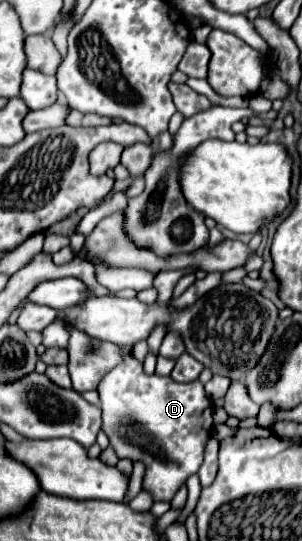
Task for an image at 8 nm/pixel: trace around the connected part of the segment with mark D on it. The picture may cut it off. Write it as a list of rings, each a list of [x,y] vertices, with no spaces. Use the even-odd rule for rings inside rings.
[[[124,356],[124,364],[116,366],[98,384],[100,408],[102,408],[102,430],[108,434],[110,444],[116,448],[118,458],[142,460],[146,464],[144,488],[152,492],[154,500],[172,500],[176,490],[186,482],[188,476],[196,474],[202,466],[204,444],[212,430],[212,402],[204,398],[204,386],[196,382],[180,384],[170,376],[146,376],[142,364],[134,356]]]

